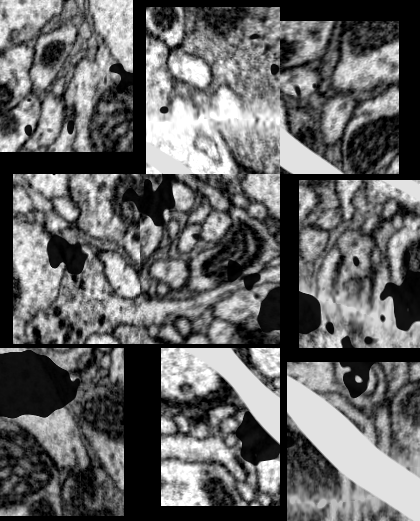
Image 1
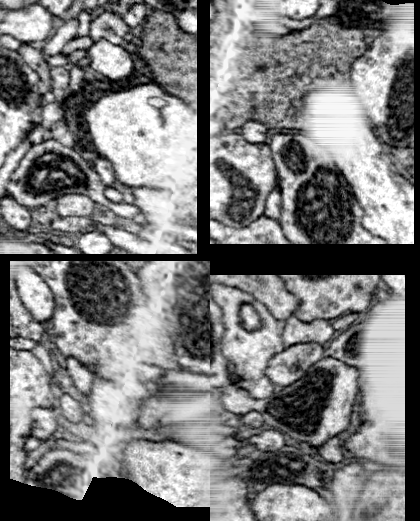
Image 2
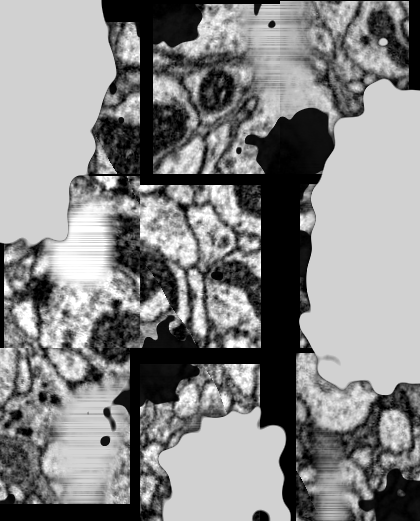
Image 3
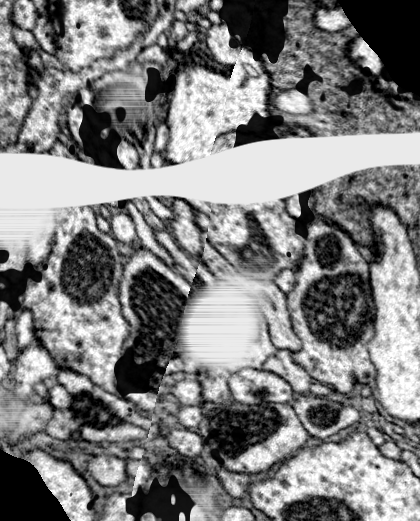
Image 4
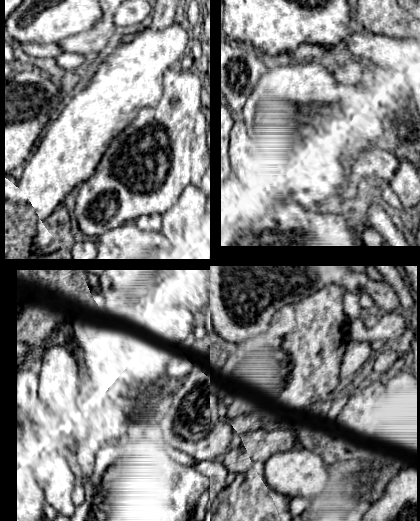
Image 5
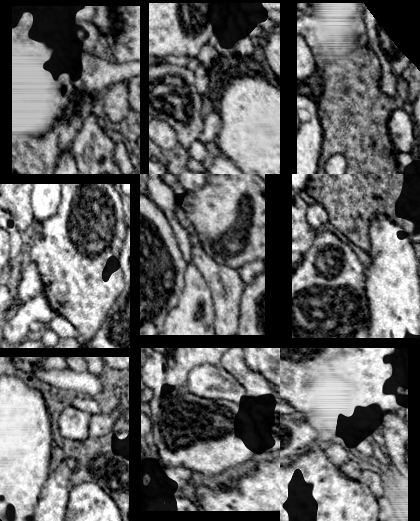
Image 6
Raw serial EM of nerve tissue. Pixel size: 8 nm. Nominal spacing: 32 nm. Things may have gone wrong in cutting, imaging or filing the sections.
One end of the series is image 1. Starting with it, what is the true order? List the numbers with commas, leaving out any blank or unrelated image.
1, 4, 2, 6, 5, 3

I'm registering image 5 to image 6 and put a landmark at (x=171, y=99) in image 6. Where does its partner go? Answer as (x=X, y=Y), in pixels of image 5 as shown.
(x=196, y=413)

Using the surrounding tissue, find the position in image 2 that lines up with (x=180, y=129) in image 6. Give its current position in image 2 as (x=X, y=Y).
(x=86, y=190)

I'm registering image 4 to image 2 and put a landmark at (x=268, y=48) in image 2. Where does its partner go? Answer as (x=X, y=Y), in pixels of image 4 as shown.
(x=365, y=101)

